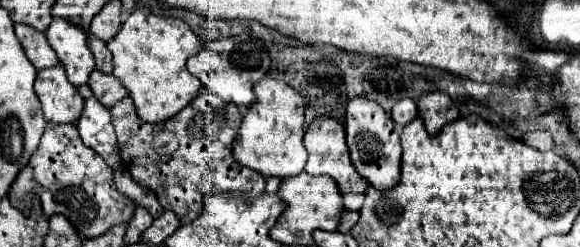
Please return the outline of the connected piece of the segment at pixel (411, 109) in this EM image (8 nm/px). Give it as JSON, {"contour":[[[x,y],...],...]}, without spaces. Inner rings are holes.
{"contour":[[[404,98],[404,100],[400,100],[400,102],[394,104],[390,116],[392,116],[392,120],[394,120],[398,126],[406,126],[408,122],[412,122],[412,120],[418,116],[418,108],[416,108],[414,100]]]}

